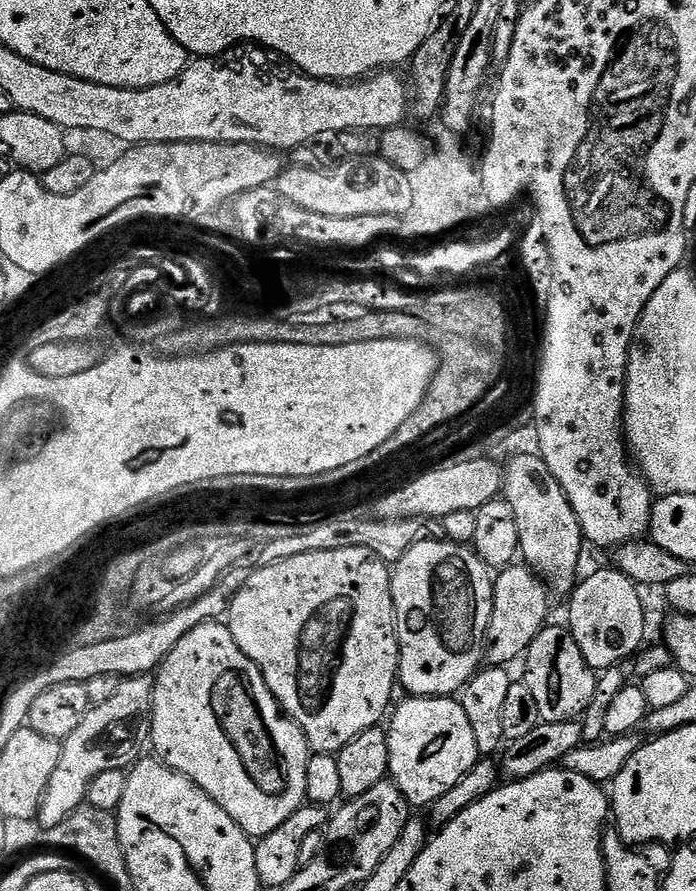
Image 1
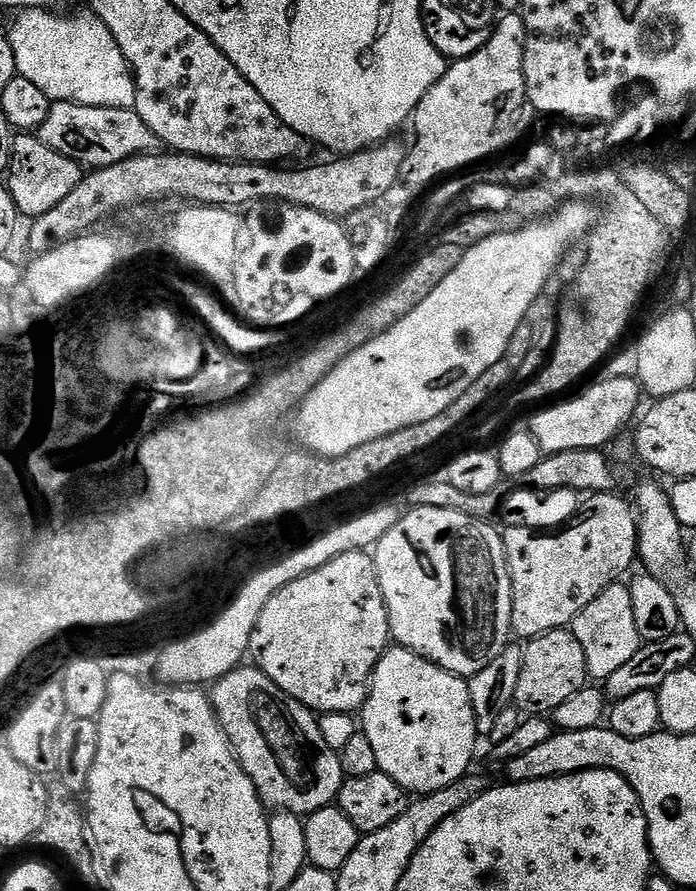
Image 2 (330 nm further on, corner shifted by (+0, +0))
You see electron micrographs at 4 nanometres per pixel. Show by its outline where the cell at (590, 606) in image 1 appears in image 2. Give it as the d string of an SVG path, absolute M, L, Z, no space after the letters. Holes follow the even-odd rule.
M627 583L611 584L586 610L576 615L570 625L570 631L576 635L582 645L582 654L586 654L586 670L589 677L596 682L606 682L614 670L619 670L642 646L638 630L634 623L634 610L630 603L630 590Z

